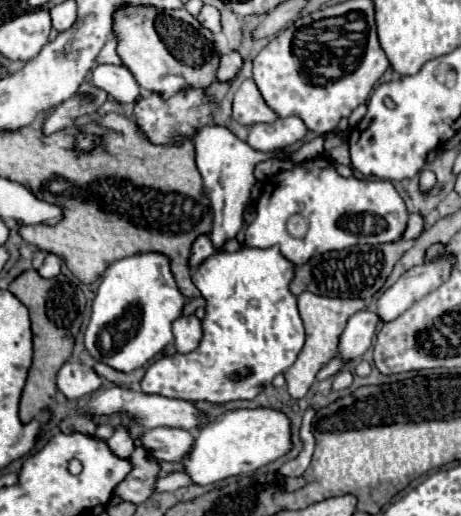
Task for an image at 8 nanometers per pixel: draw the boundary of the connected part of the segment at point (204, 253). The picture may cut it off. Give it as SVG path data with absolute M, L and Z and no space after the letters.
M197 236L195 244L191 244L191 260L187 260L189 268L199 268L211 254L215 253L215 248L211 244L211 236Z

